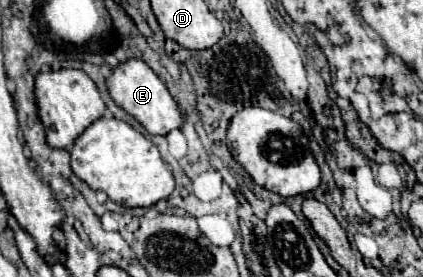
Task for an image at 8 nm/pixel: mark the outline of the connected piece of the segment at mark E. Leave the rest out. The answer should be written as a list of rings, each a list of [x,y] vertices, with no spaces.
[[[137,58],[121,62],[111,70],[111,76],[105,80],[109,86],[109,94],[117,106],[121,106],[127,114],[131,114],[149,134],[167,134],[175,128],[181,128],[181,110],[173,96],[169,94],[167,86],[157,78],[157,74]]]

